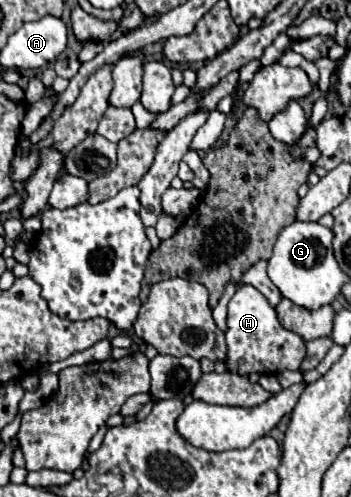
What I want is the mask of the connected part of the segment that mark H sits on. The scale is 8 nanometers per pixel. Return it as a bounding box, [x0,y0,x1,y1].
[226,284,306,374]

